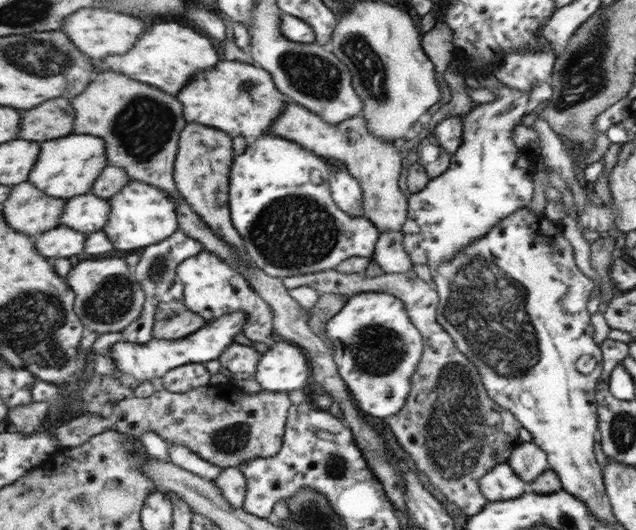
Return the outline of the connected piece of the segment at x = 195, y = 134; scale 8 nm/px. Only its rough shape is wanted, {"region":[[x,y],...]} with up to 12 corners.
{"region":[[188,124],[175,161],[188,204],[249,258],[229,205],[232,136]]}

